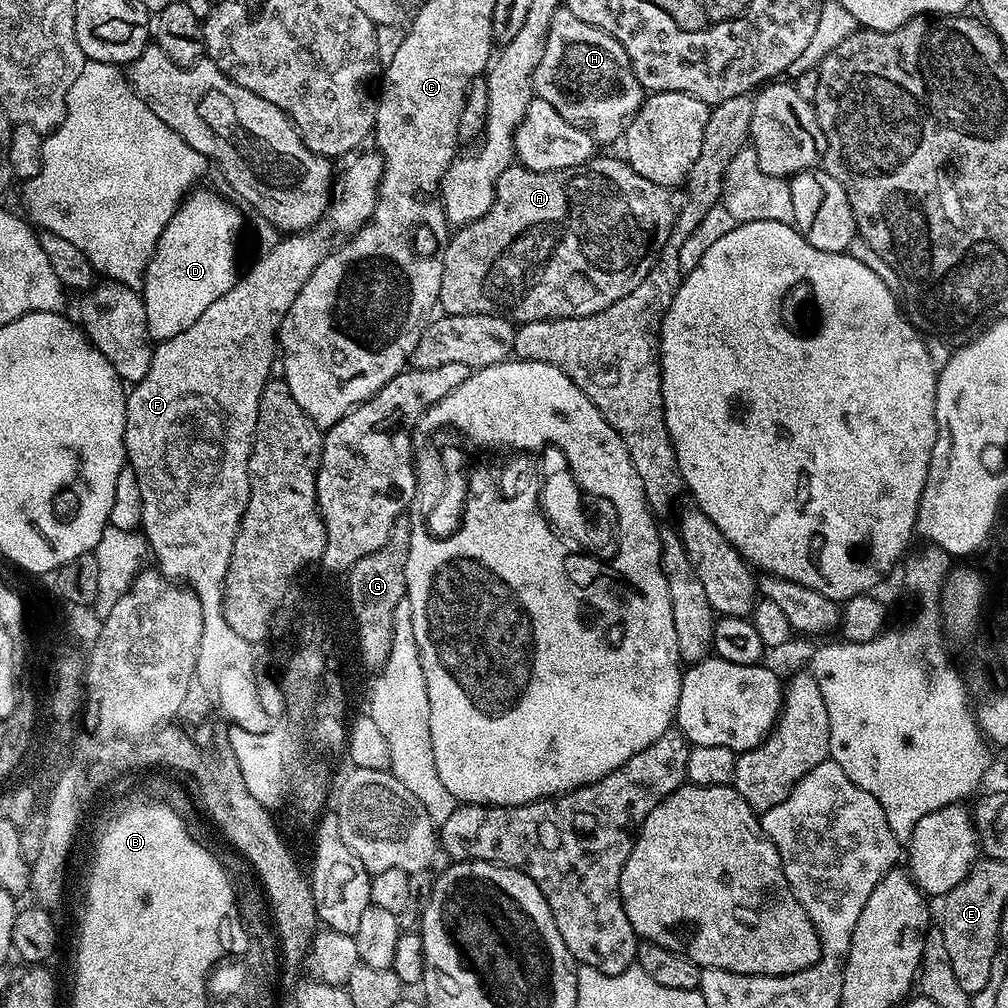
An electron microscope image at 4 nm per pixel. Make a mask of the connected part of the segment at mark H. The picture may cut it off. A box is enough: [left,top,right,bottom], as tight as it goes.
[532,6,646,145]

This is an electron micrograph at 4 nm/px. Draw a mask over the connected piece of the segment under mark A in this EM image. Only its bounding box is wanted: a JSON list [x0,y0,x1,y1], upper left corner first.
[438,154,682,324]

